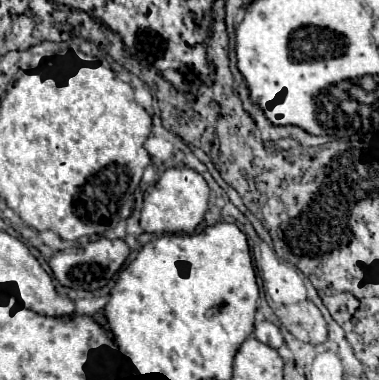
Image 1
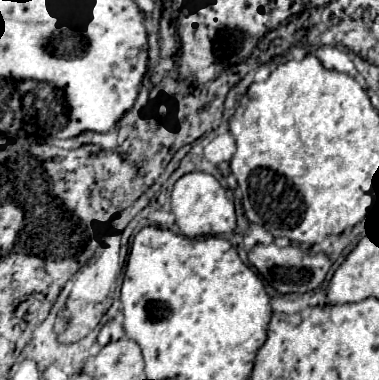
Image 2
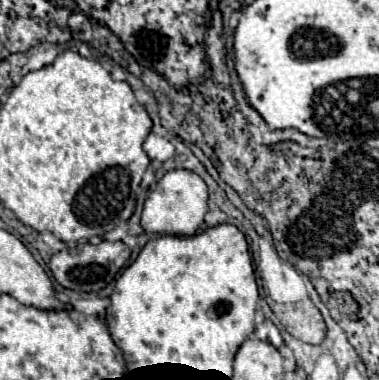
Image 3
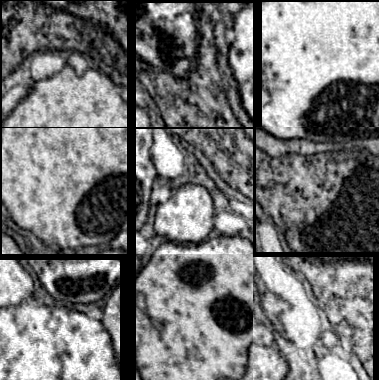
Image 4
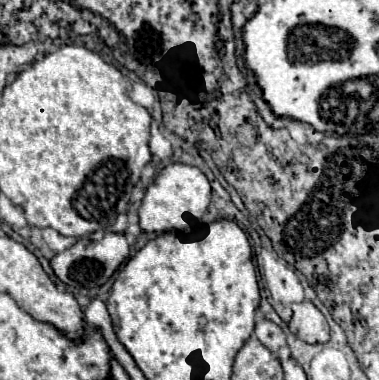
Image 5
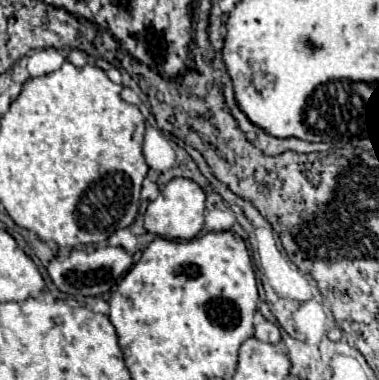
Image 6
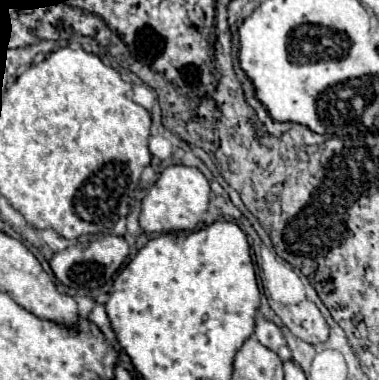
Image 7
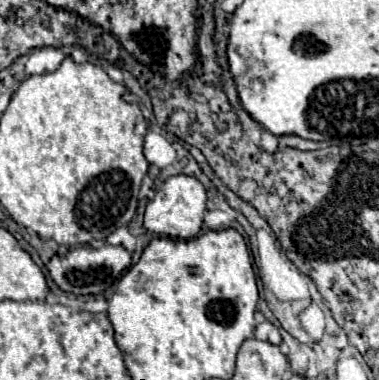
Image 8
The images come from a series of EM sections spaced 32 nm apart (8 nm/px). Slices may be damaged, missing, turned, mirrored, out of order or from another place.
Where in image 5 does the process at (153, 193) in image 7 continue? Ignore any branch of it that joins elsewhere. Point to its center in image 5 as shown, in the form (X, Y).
(178, 200)

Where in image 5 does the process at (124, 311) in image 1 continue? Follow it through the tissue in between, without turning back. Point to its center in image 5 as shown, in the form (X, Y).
(186, 304)

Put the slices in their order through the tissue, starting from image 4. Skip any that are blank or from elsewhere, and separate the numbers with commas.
4, 6, 8, 2, 3, 1, 7, 5

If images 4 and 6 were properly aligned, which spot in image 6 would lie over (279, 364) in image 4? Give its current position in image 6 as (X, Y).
(285, 361)

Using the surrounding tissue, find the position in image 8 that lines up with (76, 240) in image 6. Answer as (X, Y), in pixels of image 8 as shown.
(76, 240)

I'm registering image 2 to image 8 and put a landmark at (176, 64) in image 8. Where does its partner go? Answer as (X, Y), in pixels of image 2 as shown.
(202, 64)

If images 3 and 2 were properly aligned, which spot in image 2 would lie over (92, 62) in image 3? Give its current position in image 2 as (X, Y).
(286, 62)

